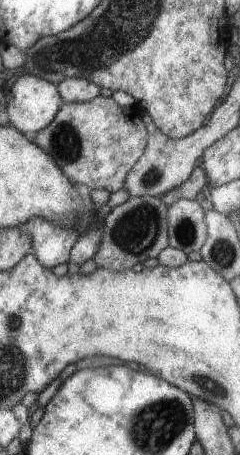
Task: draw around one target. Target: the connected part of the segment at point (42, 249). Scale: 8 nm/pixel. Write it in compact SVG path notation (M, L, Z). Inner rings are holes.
M38 216L31 217L30 253L42 264L52 269L69 261L69 251L76 243L79 231L74 226L60 225Z

